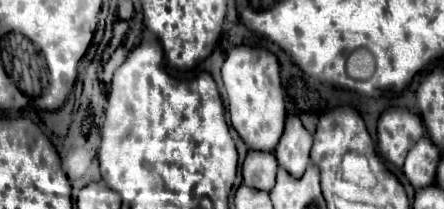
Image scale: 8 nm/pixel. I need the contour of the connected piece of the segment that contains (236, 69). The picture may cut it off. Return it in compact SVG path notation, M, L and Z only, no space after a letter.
M234 46L222 64L222 80L228 92L230 122L240 138L250 150L272 152L282 136L287 115L276 56L264 48Z

